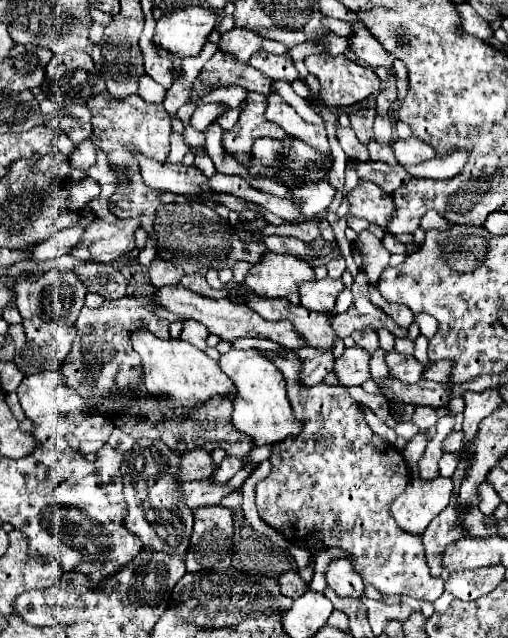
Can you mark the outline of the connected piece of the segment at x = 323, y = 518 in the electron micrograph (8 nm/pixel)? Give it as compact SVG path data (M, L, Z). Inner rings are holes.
M258 350L262 356L266 356L268 360L276 362L278 370L284 372L286 380L290 380L290 404L294 408L294 414L300 418L300 420L306 420L304 428L302 428L302 434L298 434L294 440L284 440L282 444L276 444L272 448L272 454L270 454L270 464L272 464L272 472L256 486L256 508L258 508L258 514L260 518L270 524L274 530L278 530L282 536L286 536L292 544L298 544L302 548L332 548L332 546L338 546L338 548L344 548L348 550L354 558L352 558L352 564L356 568L356 572L370 584L374 584L378 588L380 594L406 594L406 596L412 596L412 598L418 598L418 600L428 600L428 602L434 602L436 598L442 596L444 592L444 582L442 578L434 578L430 576L428 572L428 564L426 564L426 558L424 558L424 544L422 544L422 536L420 534L410 534L410 532L404 532L402 528L398 528L398 524L394 524L394 518L390 516L390 504L396 500L396 496L406 488L408 480L410 480L410 472L408 472L408 466L402 458L402 454L388 442L384 442L382 438L378 438L370 426L364 422L364 416L362 416L362 410L360 410L360 404L354 402L354 398L350 396L350 392L346 390L346 386L328 386L324 382L316 384L316 386L304 386L302 380L300 380L300 370L302 370L302 364L296 356L296 352L292 350L286 350L286 352L262 352Z

